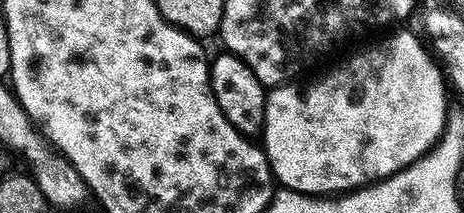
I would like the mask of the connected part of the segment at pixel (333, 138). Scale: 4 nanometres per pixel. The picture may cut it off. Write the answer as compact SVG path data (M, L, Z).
M402 29L399 33L394 33L391 37L386 37L383 41L378 41L375 45L370 45L367 49L362 49L359 53L344 58L335 69L328 70L323 77L308 82L306 86L298 85L299 83L287 83L275 85L267 92L260 144L266 151L267 159L270 160L270 172L274 174L275 182L281 188L311 195L341 195L350 192L352 189L361 189L363 185L373 185L375 181L381 181L384 177L391 177L405 165L410 165L419 157L425 156L427 150L442 136L442 128L446 125L448 81L439 62L432 56L431 50L424 44L423 38L419 37L414 33L409 33L406 29Z

